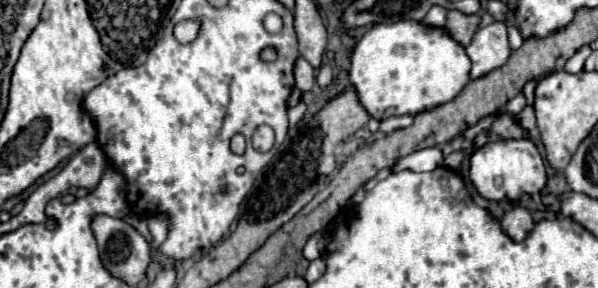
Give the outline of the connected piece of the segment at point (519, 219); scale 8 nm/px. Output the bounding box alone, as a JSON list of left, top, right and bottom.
[501,208,533,242]

